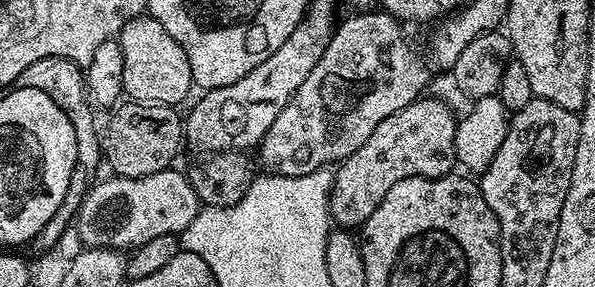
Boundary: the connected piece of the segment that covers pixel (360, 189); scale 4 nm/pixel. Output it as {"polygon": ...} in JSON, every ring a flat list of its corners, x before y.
{"polygon":[[422,97,399,109,399,113,391,113,379,125,375,125,375,130,371,132,371,137,351,153,351,157,341,160,339,166,333,171,333,187,329,190,329,213,332,222,341,229,357,229,361,224,379,209,379,201,387,197,391,185,395,181,403,181,407,177,422,175,424,179,440,179,442,175,450,174,457,163,455,151,455,135,458,123,458,116,453,116,453,111,441,99,428,99]]}

